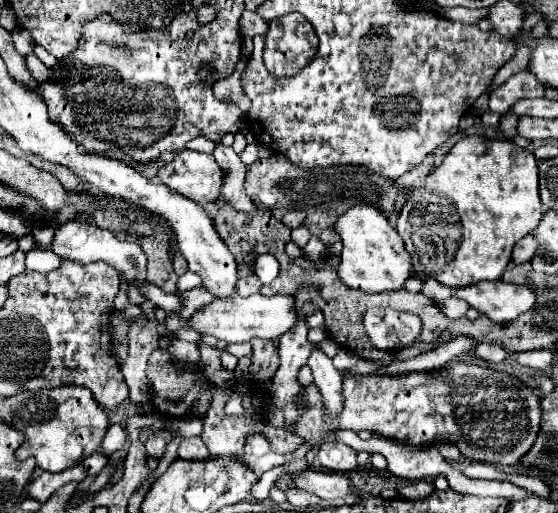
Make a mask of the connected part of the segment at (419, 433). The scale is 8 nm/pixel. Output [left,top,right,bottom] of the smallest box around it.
[296,360,542,468]

